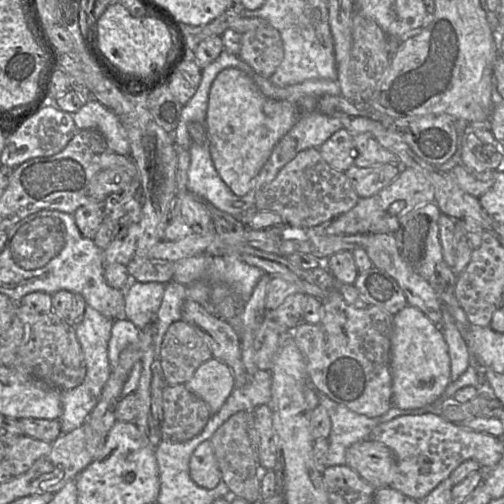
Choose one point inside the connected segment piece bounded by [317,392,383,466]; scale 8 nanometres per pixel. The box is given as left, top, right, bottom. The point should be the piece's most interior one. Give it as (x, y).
(347, 427)

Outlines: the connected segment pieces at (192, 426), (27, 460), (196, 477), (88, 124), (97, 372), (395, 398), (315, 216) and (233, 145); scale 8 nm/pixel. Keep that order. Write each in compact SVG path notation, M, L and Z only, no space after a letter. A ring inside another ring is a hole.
M184 384L166 386L162 393L162 438L187 442L199 435L212 413L207 404Z
M23 434L7 446L5 459L12 465L15 476L18 476L27 472L51 448L52 443Z
M209 440L199 444L191 455L189 474L196 485L205 489L213 489L221 482L219 466Z
M89 99L77 112L73 120L79 130L89 129L101 133L111 150L129 156L130 143L126 130L118 116L96 99Z
M87 305L83 318L74 326L84 356L86 375L79 386L67 391L61 391L62 414L59 418L61 433L68 433L79 428L100 399L103 388L112 372L108 361L108 341L111 336L113 322L113 319L104 316Z
M406 306L393 315L390 371L392 405L403 410L433 403L451 382L451 362L443 331L417 307Z
M319 148L298 152L273 181L256 195L254 209L278 214L283 223L298 227L319 225L352 209L360 197L344 171L336 170L322 158Z
M230 67L218 73L208 95L208 147L218 174L235 195L251 189L273 148L300 115L294 104L263 95L244 71Z

